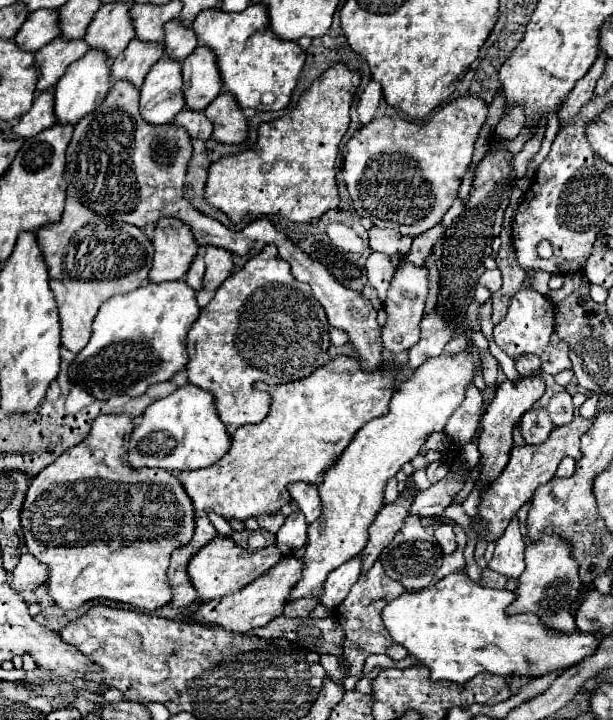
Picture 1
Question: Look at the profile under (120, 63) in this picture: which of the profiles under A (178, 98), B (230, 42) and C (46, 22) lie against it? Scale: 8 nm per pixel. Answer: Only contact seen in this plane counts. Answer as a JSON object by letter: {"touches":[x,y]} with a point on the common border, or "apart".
{"A":{"touches":[150,69]},"B":"apart","C":"apart"}

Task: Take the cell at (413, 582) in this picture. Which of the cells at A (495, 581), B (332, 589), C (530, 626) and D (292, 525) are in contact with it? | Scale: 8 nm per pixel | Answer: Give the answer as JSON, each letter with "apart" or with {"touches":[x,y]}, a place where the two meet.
{"A":"apart","B":"apart","C":{"touches":[420,589]},"D":"apart"}

